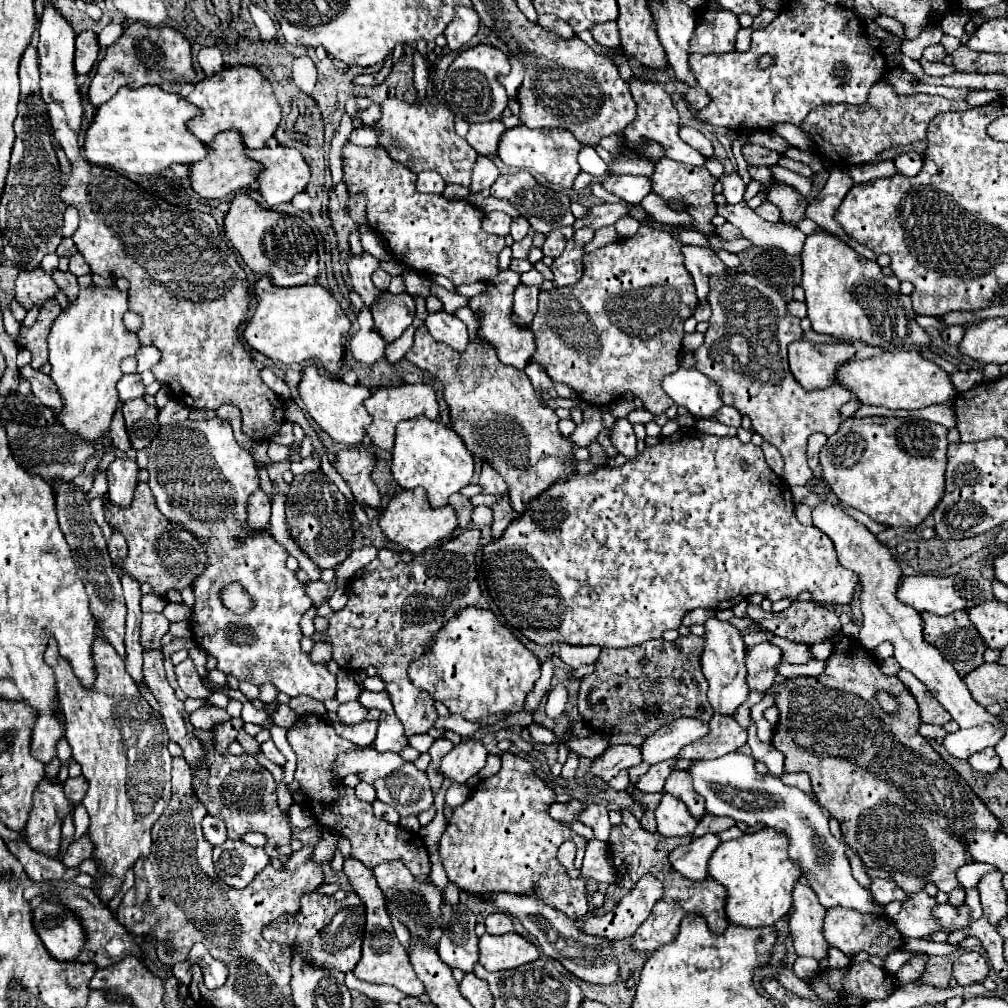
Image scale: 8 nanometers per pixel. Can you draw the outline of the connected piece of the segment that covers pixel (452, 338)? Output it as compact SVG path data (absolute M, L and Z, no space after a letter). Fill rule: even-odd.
M445 310L429 314L425 318L425 326L429 328L429 332L435 340L449 344L457 352L463 352L463 346L467 346L467 342L469 342L467 326Z

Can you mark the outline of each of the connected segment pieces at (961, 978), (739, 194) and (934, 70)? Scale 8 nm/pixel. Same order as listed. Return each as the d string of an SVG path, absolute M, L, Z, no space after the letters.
M965 952L953 962L953 978L961 986L969 986L987 978L989 966L979 952Z
M733 172L729 176L723 176L721 182L723 182L723 194L725 194L725 198L727 198L729 204L735 204L735 202L743 200L745 182L741 180L741 176L737 172Z
M919 60L919 64L923 66L923 72L929 74L929 76L947 76L951 72L955 72L953 66L947 66L947 64L941 64L941 62L927 62L927 60Z

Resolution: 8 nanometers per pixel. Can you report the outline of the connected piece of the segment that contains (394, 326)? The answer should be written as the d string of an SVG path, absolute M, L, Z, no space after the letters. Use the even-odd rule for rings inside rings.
M383 292L371 306L375 330L385 342L397 340L415 318L415 302L409 294L391 294Z

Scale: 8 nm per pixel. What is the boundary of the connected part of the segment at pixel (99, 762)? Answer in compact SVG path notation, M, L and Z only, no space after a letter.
M99 638L95 640L93 656L97 666L97 680L93 690L81 688L67 660L59 656L55 648L55 640L49 640L45 662L53 668L53 674L57 680L59 704L61 704L61 712L67 728L65 738L73 750L73 760L81 764L83 776L89 782L89 790L81 804L87 808L91 818L91 824L87 830L87 836L93 842L91 860L97 864L97 870L101 874L101 878L95 884L95 894L99 896L103 904L107 904L121 890L127 870L133 868L139 858L147 858L151 852L151 828L171 800L173 758L167 750L169 736L167 736L165 724L161 718L155 716L155 710L149 706L149 702L143 698L133 678L127 674L123 658L105 640L99 640Z

